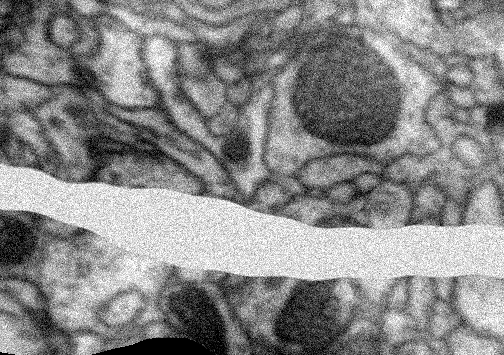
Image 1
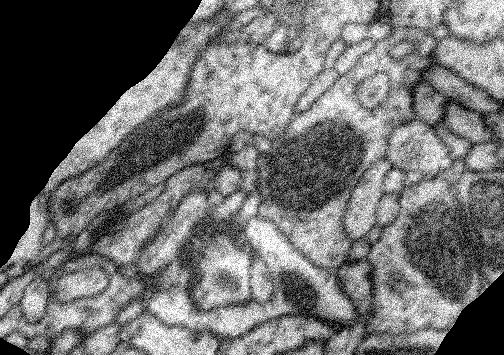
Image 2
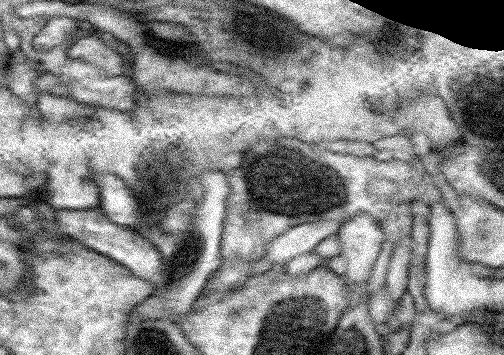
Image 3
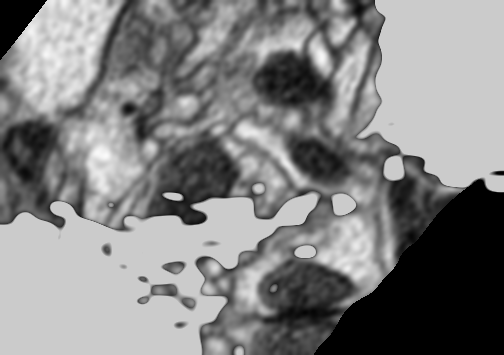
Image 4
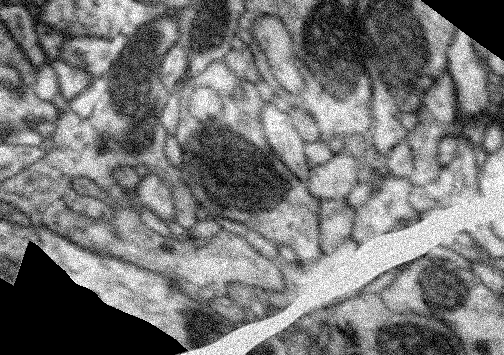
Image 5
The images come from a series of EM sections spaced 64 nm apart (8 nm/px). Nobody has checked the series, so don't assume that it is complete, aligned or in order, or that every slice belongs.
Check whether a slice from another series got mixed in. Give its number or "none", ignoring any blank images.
none

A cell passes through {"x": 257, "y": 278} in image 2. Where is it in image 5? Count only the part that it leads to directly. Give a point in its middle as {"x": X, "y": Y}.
{"x": 173, "y": 67}

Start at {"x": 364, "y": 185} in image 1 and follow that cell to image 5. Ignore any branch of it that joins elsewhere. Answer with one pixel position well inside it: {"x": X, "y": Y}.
{"x": 319, "y": 152}

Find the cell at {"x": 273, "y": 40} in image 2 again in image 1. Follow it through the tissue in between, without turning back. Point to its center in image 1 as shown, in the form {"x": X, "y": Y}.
{"x": 446, "y": 4}

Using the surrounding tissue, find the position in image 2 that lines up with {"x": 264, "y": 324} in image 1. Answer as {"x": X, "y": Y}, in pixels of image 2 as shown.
{"x": 439, "y": 310}

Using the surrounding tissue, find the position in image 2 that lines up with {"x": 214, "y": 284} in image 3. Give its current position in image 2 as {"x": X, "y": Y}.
{"x": 352, "y": 287}

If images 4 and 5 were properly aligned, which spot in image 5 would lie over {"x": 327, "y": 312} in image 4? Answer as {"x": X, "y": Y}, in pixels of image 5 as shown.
{"x": 356, "y": 15}

